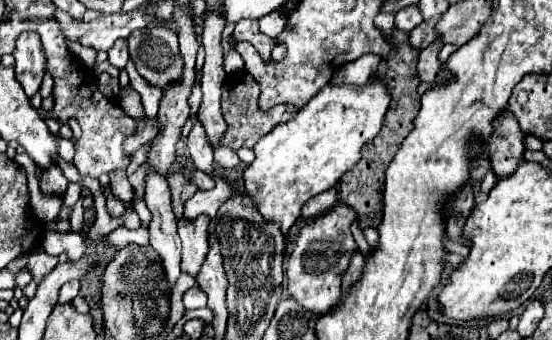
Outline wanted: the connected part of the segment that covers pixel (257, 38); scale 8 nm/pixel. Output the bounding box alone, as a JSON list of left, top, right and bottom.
[232,19,274,61]

